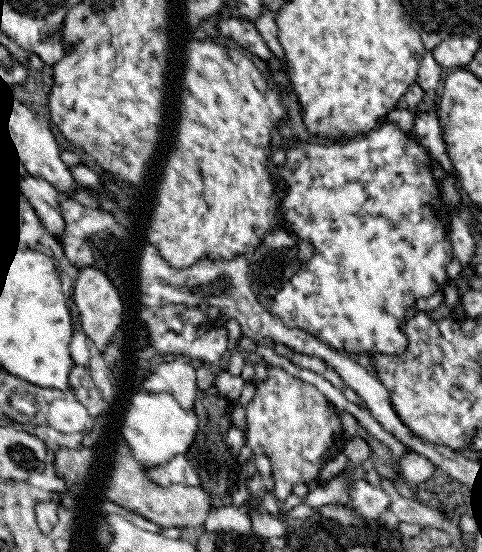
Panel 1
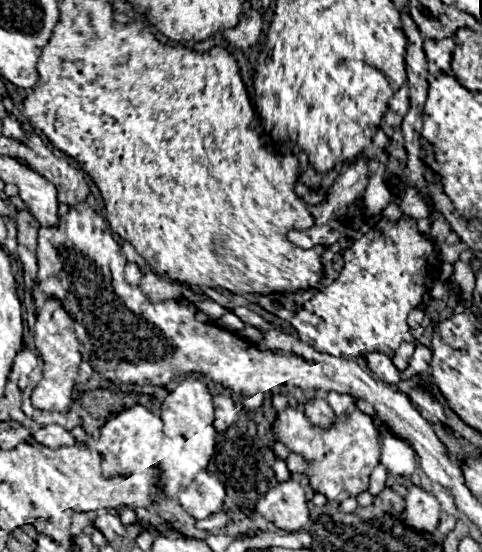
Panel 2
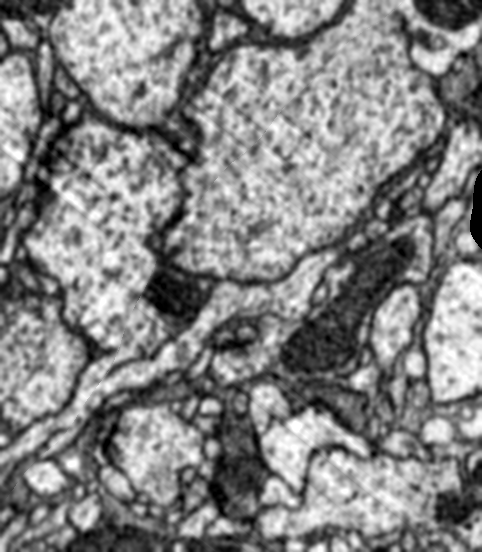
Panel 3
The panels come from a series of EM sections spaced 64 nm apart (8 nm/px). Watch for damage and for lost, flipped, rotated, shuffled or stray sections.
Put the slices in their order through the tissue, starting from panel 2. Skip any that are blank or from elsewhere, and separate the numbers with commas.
2, 3, 1

